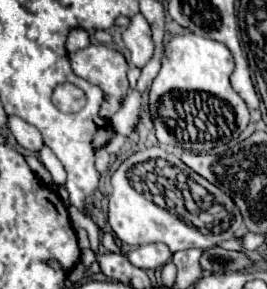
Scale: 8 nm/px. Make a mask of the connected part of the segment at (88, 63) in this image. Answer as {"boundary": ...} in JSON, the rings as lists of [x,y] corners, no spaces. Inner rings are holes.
{"boundary":[[[90,44],[82,50],[70,54],[70,64],[74,74],[86,82],[98,86],[104,92],[104,102],[100,106],[100,118],[110,120],[120,108],[130,90],[128,86],[128,62],[126,58],[104,44]]]}

